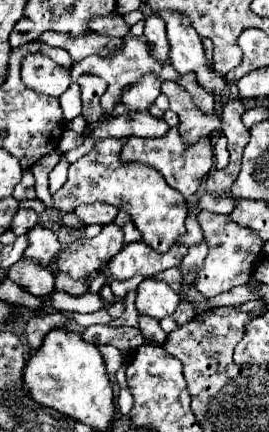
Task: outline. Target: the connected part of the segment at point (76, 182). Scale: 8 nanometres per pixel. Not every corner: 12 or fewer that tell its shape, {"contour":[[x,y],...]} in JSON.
{"contour":[[98,141],[68,169],[54,209],[108,203],[158,253],[186,233],[184,197]]}

